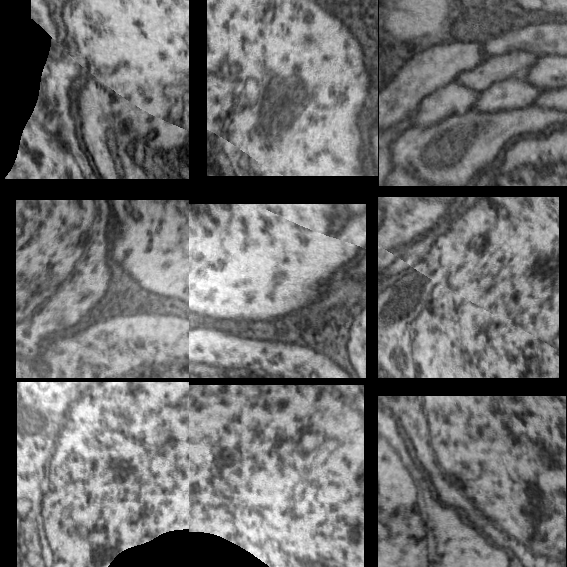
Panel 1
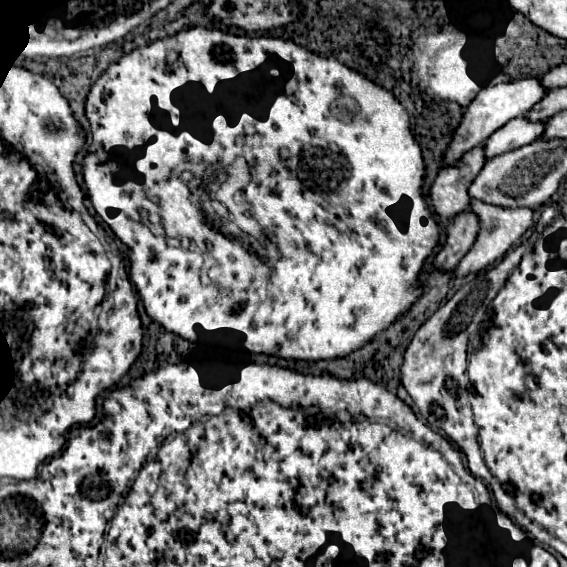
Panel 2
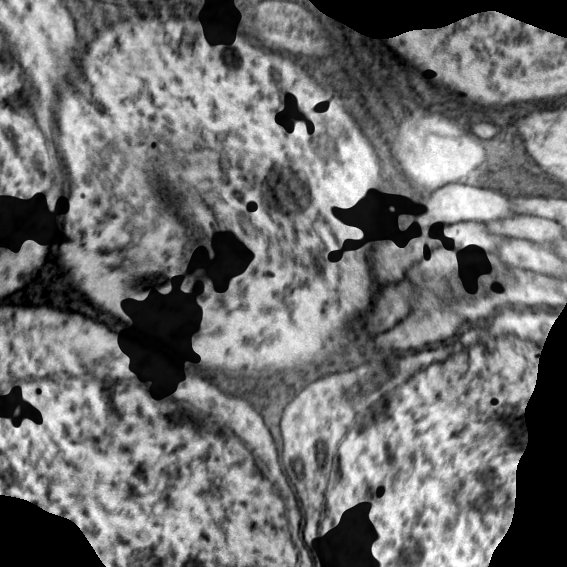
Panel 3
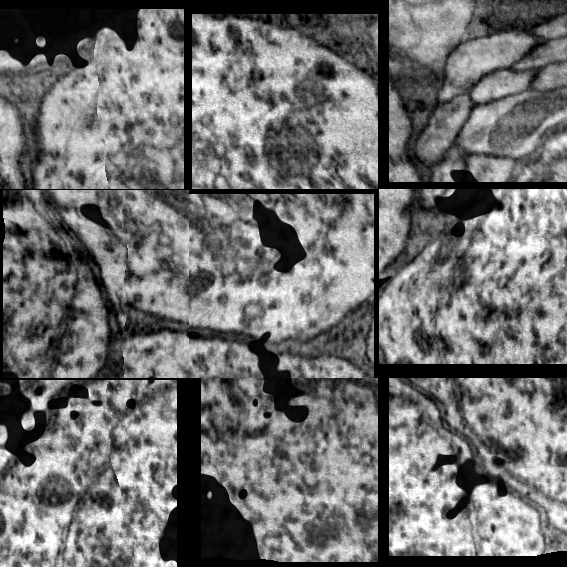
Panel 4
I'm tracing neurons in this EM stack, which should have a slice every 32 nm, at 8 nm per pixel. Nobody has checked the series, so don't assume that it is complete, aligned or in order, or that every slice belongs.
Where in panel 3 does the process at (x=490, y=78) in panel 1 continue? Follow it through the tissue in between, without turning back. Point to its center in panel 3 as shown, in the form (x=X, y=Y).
(x=547, y=233)

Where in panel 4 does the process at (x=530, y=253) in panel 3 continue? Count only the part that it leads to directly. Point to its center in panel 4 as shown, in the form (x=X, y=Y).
(x=550, y=78)

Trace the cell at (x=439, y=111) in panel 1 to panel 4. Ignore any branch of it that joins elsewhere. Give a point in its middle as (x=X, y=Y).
(x=492, y=87)

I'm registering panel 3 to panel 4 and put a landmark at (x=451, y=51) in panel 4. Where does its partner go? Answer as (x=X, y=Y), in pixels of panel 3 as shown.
(x=445, y=185)

